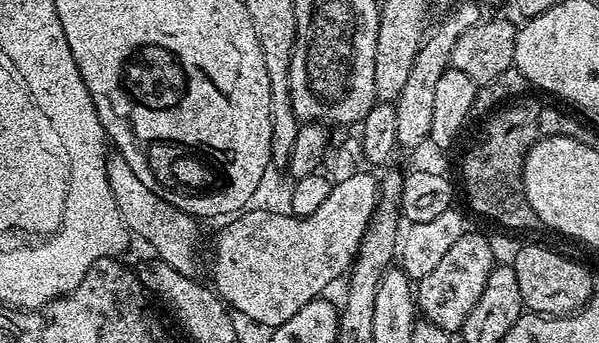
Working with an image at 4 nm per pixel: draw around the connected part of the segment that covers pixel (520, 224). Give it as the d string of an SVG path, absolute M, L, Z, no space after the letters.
M528 98L509 102L483 120L484 132L465 153L464 164L460 167L464 195L468 198L467 210L512 231L528 231L531 227L541 226L524 192L524 162L532 146L541 138L538 129L541 104Z

